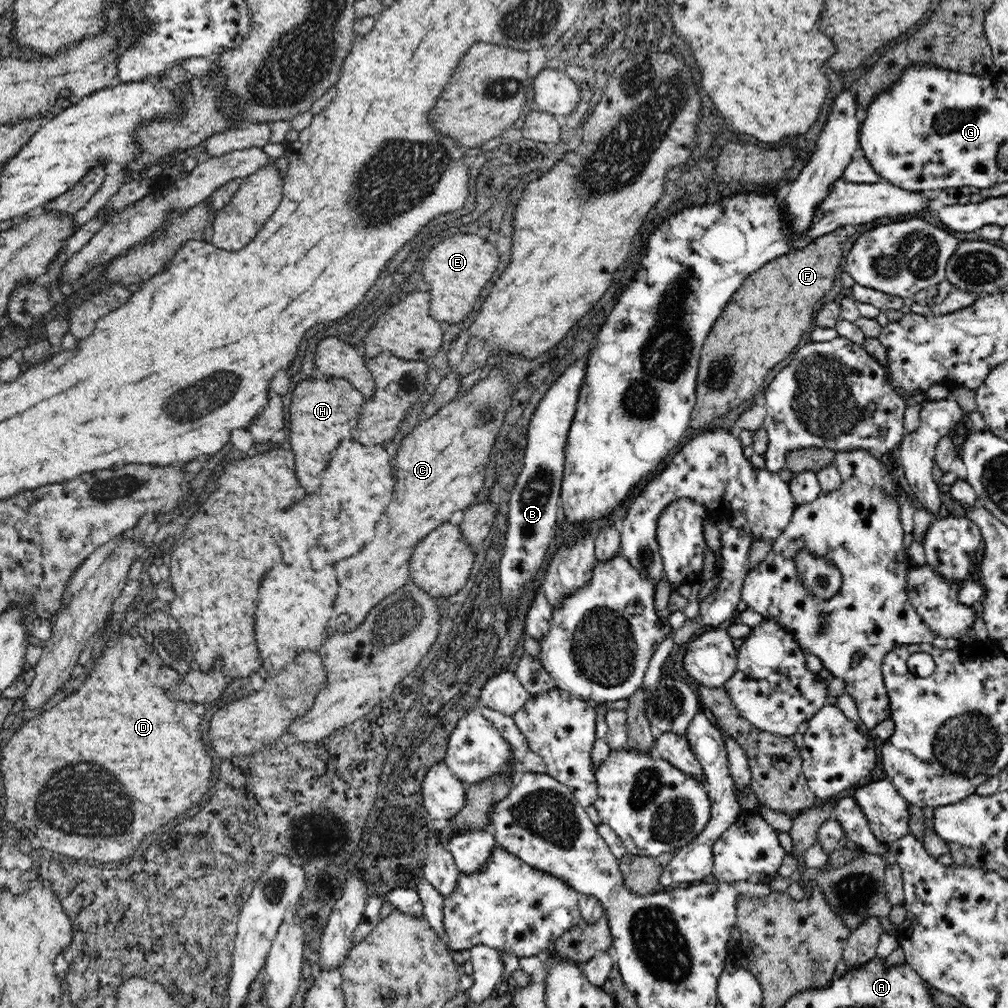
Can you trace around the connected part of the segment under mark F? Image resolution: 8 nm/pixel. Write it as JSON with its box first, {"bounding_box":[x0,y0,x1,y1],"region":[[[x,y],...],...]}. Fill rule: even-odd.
{"bounding_box":[689,229,853,428],"region":[[[836,229],[834,232],[830,234],[822,235],[817,239],[814,239],[800,248],[796,248],[794,250],[790,250],[790,252],[771,260],[761,266],[756,272],[749,274],[744,280],[744,284],[736,291],[736,294],[732,295],[734,298],[734,302],[730,302],[726,308],[724,308],[724,312],[720,314],[720,318],[716,320],[716,324],[712,326],[712,330],[710,330],[710,334],[708,334],[708,338],[706,338],[706,342],[704,342],[704,348],[702,348],[702,360],[700,360],[700,370],[697,376],[697,401],[693,411],[691,412],[691,421],[689,422],[690,428],[702,428],[702,426],[710,426],[714,419],[720,418],[724,416],[724,414],[728,414],[730,410],[734,410],[737,406],[740,406],[742,402],[746,402],[746,400],[752,400],[754,396],[758,395],[758,392],[762,390],[762,386],[764,386],[764,378],[768,376],[768,372],[778,364],[778,362],[782,362],[784,358],[788,358],[788,354],[798,346],[800,340],[802,340],[802,336],[806,334],[806,330],[810,330],[810,326],[812,326],[812,320],[814,320],[814,304],[818,304],[830,290],[832,290],[832,286],[834,284],[834,280],[836,280],[836,270],[840,266],[840,262],[842,262],[842,258],[844,258],[844,246],[848,246],[850,248],[850,244],[853,244],[850,238],[846,238],[844,236],[846,232],[844,230]]]}

